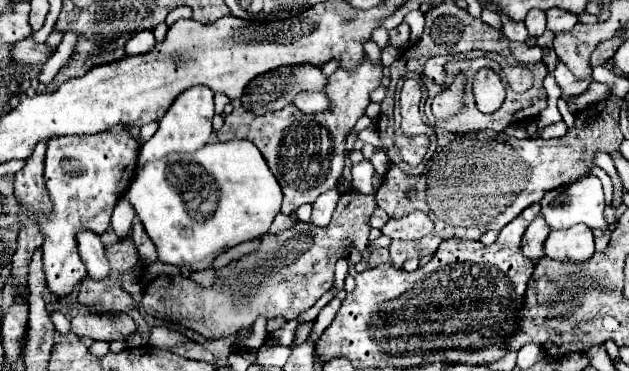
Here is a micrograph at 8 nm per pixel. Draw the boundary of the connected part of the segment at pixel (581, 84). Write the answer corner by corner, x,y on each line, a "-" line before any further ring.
558,62
558,64
556,64
556,70
554,70
552,74
554,74
554,78
556,78
556,82
558,82
558,86
560,86
560,90
562,90
564,96
582,94
582,92
588,88
588,84
592,82
590,78
578,80
578,78
564,66
564,62

